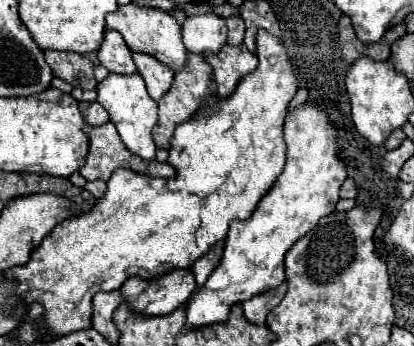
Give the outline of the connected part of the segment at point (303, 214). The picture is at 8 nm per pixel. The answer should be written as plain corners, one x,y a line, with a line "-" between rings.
301,105
285,121
287,163
269,193
259,201
247,221
235,221
225,239
221,265
211,273
207,283
195,289
185,305
187,329
225,323
229,309
255,295
271,291
285,281
285,253
311,231
323,215
335,211
339,187
345,181
345,165
337,157
337,131
329,119
311,105

